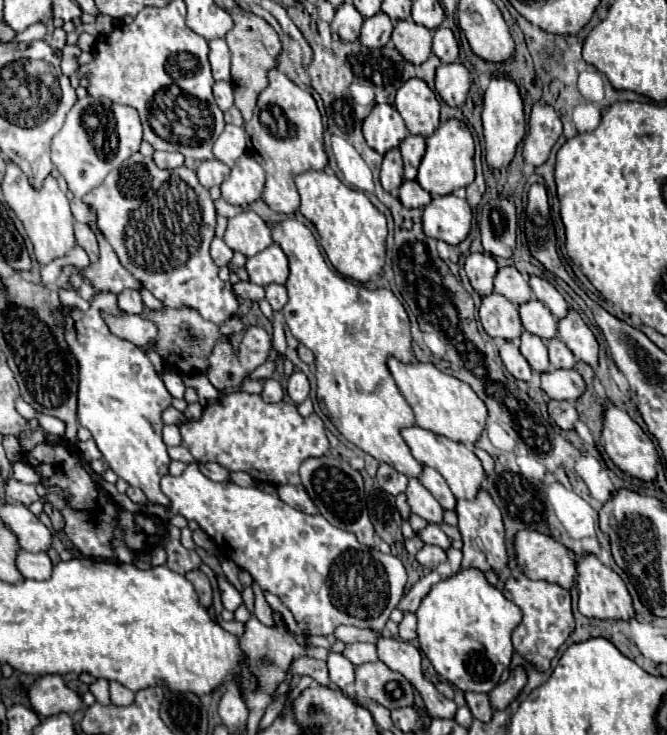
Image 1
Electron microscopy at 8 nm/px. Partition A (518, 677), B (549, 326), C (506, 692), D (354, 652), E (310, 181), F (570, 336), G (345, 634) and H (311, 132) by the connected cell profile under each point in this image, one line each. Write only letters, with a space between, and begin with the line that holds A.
A C
B
D
E
F
G
H

